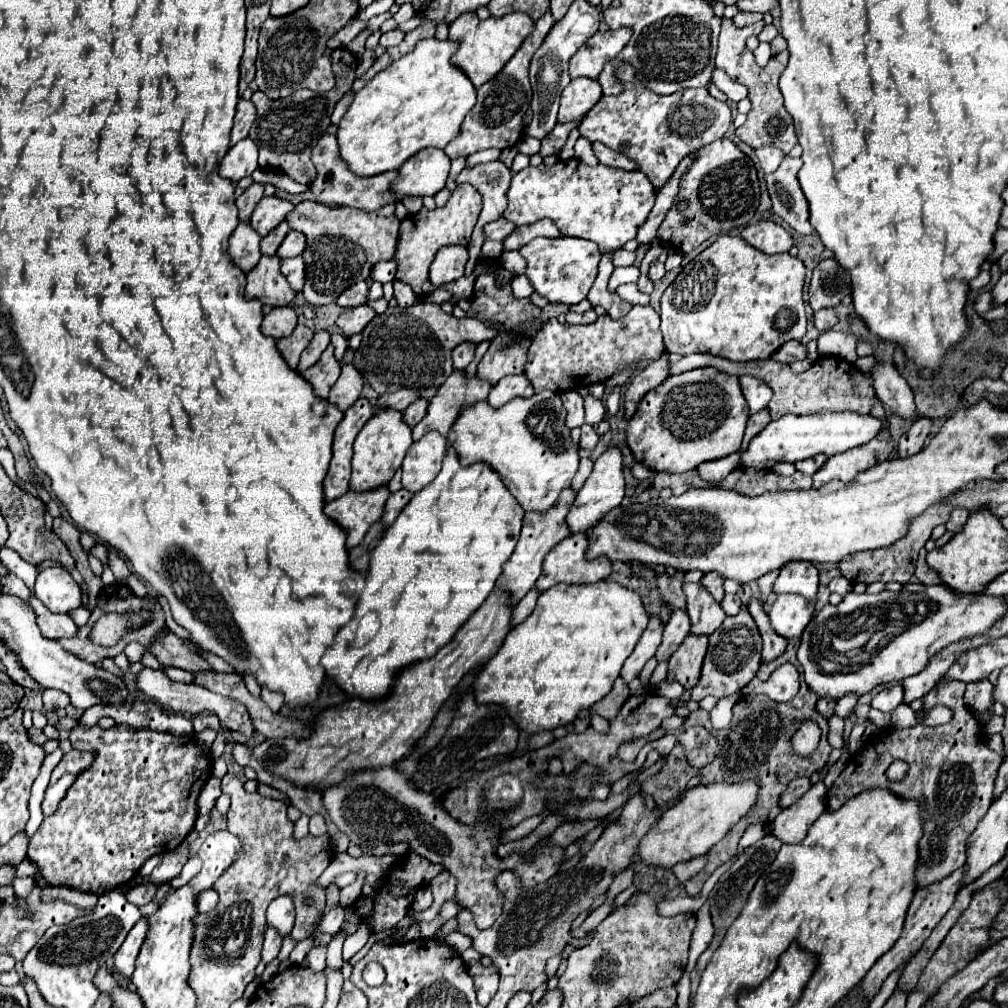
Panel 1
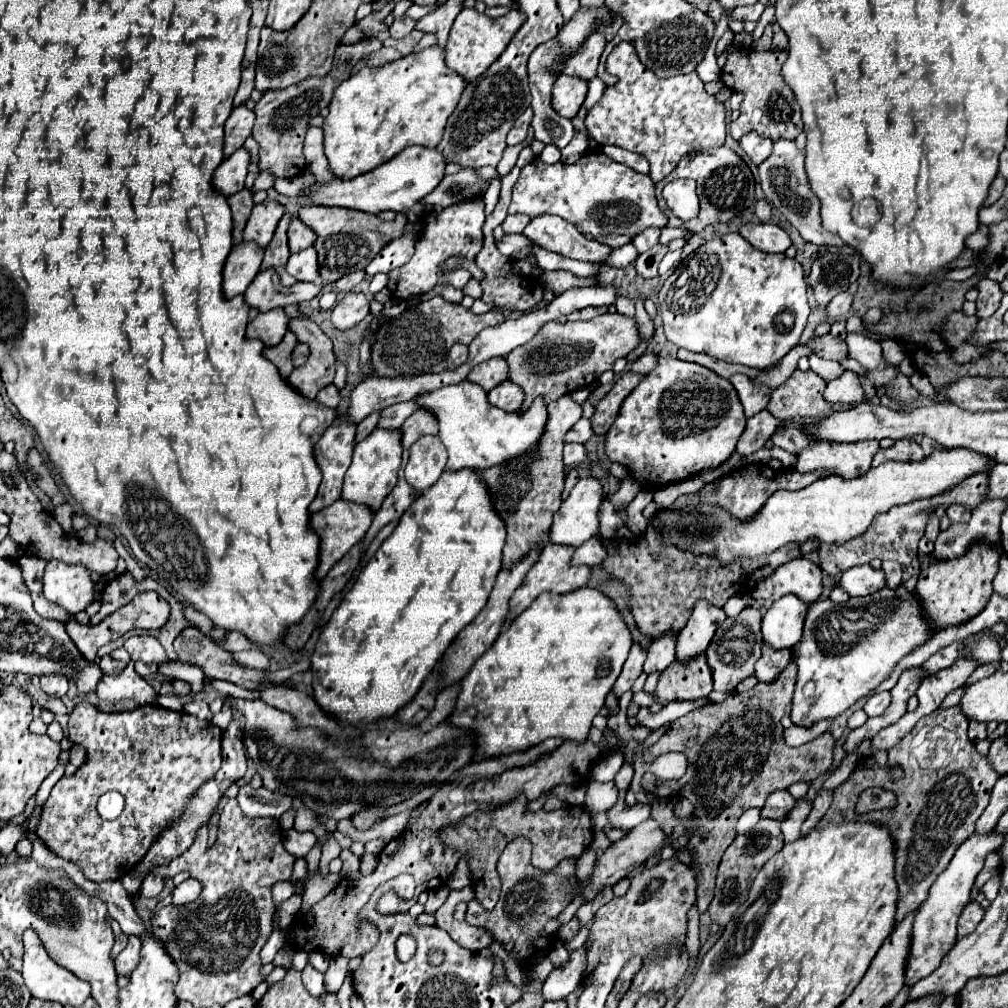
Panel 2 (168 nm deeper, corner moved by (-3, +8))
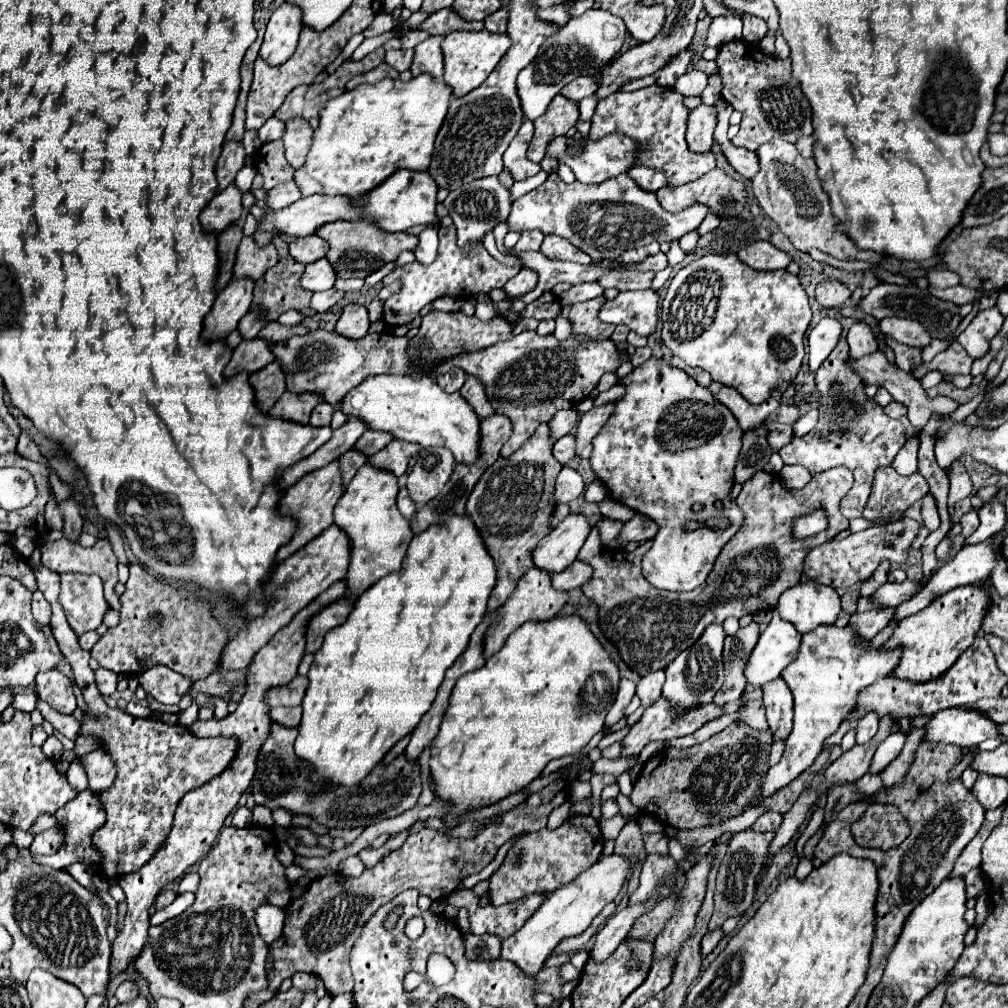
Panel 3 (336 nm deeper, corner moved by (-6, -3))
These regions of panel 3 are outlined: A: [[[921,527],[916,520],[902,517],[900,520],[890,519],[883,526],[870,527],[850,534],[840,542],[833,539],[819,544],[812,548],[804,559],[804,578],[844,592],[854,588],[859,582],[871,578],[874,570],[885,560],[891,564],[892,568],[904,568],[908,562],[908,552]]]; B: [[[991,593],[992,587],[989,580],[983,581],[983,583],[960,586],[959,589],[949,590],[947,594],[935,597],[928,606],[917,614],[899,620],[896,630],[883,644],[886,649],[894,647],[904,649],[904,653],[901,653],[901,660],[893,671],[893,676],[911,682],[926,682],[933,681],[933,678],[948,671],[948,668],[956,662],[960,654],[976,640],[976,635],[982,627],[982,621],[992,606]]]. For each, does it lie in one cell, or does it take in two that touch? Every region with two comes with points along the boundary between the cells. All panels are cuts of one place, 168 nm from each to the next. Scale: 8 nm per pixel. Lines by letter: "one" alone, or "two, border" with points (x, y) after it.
A: one
B: one

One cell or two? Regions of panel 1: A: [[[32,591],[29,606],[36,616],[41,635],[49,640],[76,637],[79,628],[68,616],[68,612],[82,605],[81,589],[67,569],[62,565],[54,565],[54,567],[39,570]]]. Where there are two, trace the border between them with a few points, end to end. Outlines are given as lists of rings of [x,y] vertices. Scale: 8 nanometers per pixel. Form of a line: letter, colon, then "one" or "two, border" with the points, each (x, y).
A: two, border (32, 592), (53, 612), (67, 614)

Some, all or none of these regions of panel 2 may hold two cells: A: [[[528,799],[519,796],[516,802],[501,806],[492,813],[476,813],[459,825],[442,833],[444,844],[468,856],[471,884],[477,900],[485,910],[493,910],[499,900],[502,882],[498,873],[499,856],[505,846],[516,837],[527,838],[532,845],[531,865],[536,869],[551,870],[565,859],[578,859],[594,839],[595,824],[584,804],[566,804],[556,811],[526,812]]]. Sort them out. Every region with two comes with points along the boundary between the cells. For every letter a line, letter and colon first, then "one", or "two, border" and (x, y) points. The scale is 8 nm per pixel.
A: one

